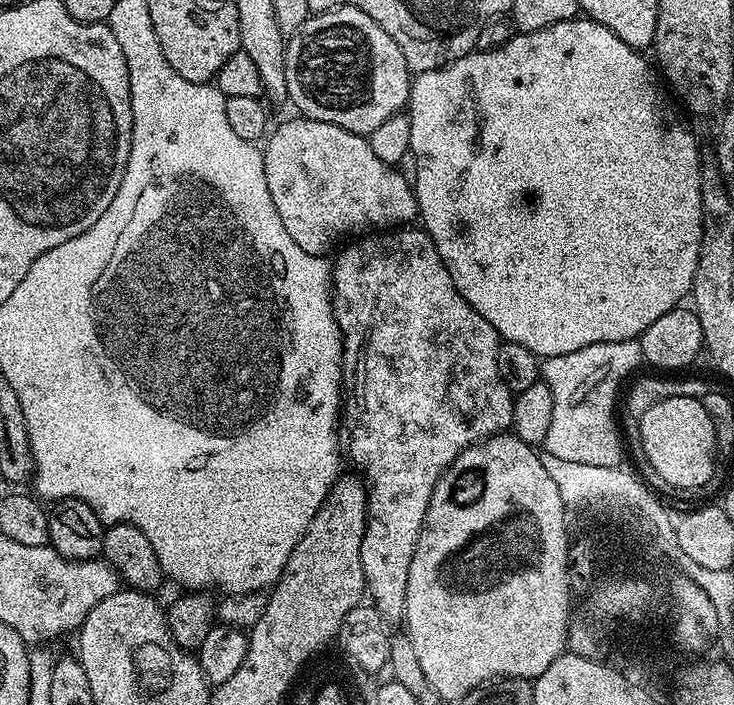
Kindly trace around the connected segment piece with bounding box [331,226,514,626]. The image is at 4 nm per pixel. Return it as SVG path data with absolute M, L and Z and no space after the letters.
M397 226L391 230L373 230L360 234L351 242L345 243L332 265L332 313L340 327L340 336L344 340L344 367L342 369L342 436L346 441L346 456L352 459L355 471L362 477L368 490L368 517L366 530L362 534L362 570L364 571L364 587L369 601L378 610L378 614L389 625L399 625L404 619L404 603L406 602L406 582L410 578L410 562L414 558L414 550L418 546L418 534L422 534L422 522L426 518L426 510L430 506L430 496L434 494L434 486L438 478L472 444L478 444L488 436L499 436L511 429L514 418L514 394L502 382L502 374L498 374L498 350L502 343L500 335L458 294L458 286L450 278L450 270L442 262L434 242L420 226Z

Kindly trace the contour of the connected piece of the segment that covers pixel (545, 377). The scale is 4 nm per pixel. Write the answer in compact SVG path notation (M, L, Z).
M639 339L594 342L570 354L547 357L542 364L542 380L550 386L550 394L554 394L554 419L550 421L550 434L546 434L543 450L583 465L619 465L624 448L620 445L620 428L616 425L616 395L619 392L621 395L622 385L637 371L635 368L643 364Z

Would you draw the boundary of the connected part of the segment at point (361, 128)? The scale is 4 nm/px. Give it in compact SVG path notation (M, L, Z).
M351 6L309 15L307 22L297 32L291 33L287 37L284 50L284 65L286 66L288 100L291 103L296 103L295 111L299 115L307 116L309 120L330 122L334 126L342 126L342 130L350 130L354 134L363 137L367 137L374 130L378 130L378 126L382 126L382 122L386 122L386 118L397 115L407 105L408 92L412 89L412 80L406 66L406 58L402 58L402 50L398 50L398 42L394 42L394 38L390 38L390 34L386 34L386 30L382 30L382 26L378 26L378 22L374 22L374 18L370 18L370 14L362 14L362 10Z

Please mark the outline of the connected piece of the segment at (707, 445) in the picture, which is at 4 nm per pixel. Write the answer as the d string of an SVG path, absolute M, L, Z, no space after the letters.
M671 396L662 402L654 402L646 414L638 417L640 424L640 448L648 459L648 464L672 488L704 488L712 480L716 472L716 439L714 438L714 422L710 422L710 414L706 414L703 399L695 396Z

